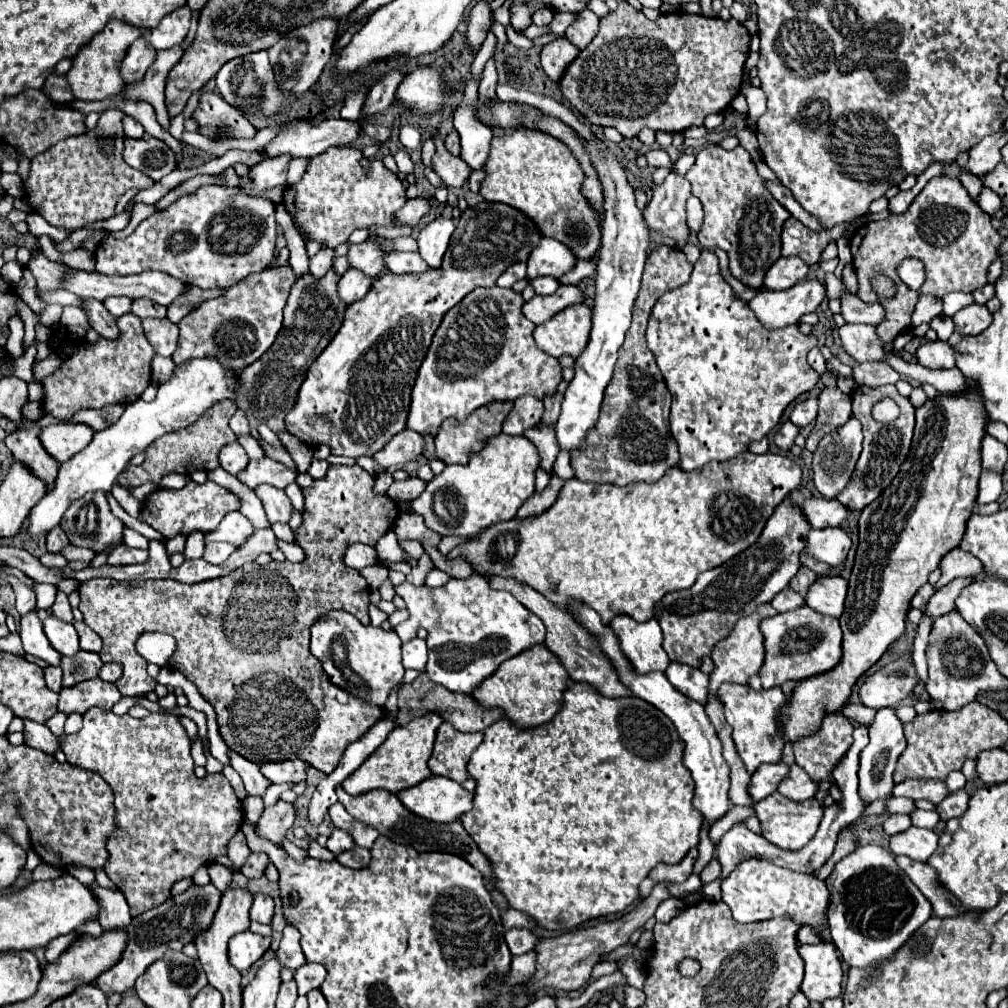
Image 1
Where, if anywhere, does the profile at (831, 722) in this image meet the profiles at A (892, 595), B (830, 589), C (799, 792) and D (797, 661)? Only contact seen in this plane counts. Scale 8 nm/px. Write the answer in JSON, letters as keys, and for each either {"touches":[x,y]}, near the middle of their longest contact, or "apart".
{"A":{"touches":[819,729]},"B":"apart","C":{"touches":[807,773]},"D":"apart"}

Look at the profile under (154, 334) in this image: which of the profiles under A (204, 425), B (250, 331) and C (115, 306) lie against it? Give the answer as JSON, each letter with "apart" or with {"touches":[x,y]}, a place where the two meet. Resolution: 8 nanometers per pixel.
{"A":"apart","B":{"touches":[177,342]},"C":"apart"}

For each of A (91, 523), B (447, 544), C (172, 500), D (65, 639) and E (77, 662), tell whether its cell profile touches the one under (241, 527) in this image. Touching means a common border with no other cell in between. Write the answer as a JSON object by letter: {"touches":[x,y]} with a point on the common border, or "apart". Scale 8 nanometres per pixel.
{"A":"apart","B":"apart","C":{"touches":[221,521]},"D":"apart","E":"apart"}

